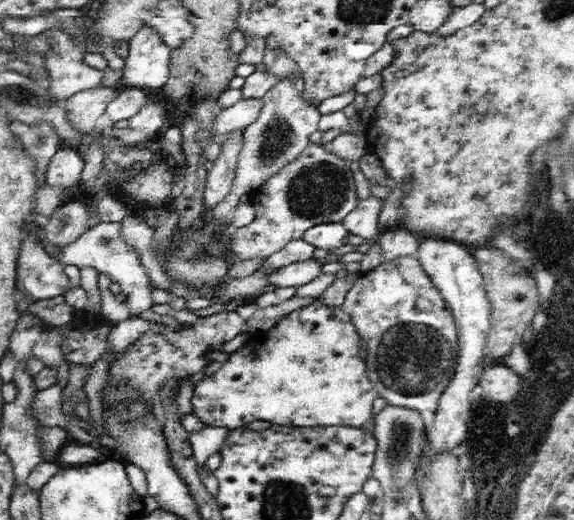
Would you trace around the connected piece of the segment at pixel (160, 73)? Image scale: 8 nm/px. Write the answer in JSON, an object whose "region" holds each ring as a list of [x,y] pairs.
{"region":[[[141,28],[129,43],[128,57],[122,69],[123,87],[147,89],[145,93],[161,89],[170,76],[170,61],[172,50],[161,41],[161,38],[151,31],[151,28]]]}

